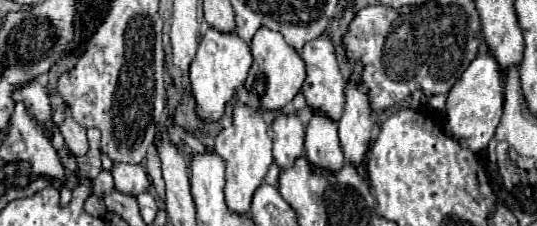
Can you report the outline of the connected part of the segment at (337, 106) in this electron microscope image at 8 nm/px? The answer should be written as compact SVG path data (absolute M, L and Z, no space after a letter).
M326 33L320 35L318 39L304 45L300 57L304 59L306 71L308 71L304 85L302 85L302 93L306 97L310 111L318 111L324 117L330 117L334 123L338 123L338 119L342 117L342 111L344 111L344 79L342 79L340 69L338 69L338 61L334 55L332 41L328 39Z

